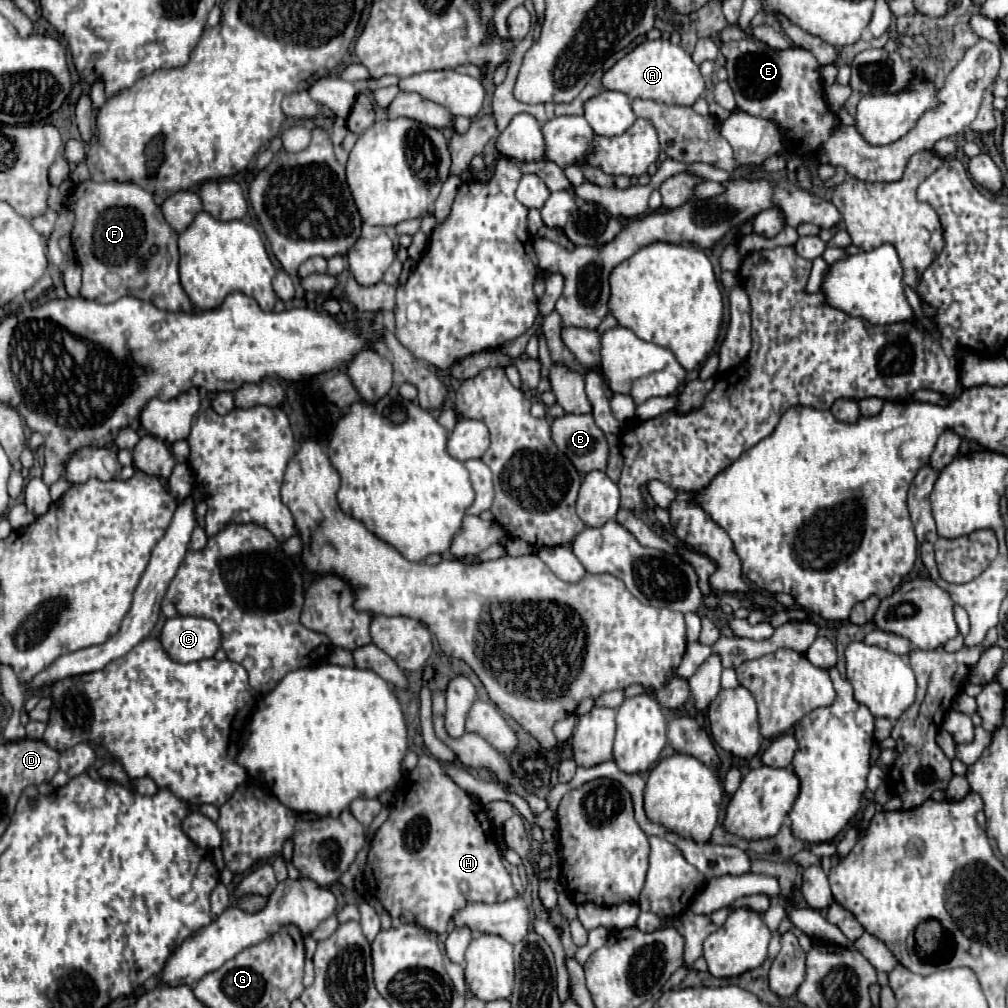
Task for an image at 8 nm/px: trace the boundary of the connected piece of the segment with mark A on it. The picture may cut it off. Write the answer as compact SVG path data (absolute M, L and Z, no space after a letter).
M645 40L633 52L623 56L611 70L603 76L603 88L619 90L629 98L647 98L663 104L693 106L697 98L705 92L705 78L699 66L691 60L691 54L669 40Z

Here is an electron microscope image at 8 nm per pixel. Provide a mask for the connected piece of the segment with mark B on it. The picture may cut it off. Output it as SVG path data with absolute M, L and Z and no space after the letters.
M565 414L551 424L553 442L577 466L577 472L605 470L609 446L591 414Z

